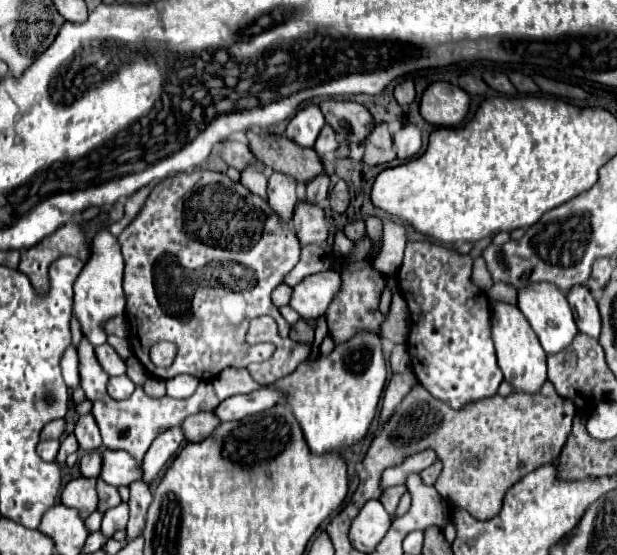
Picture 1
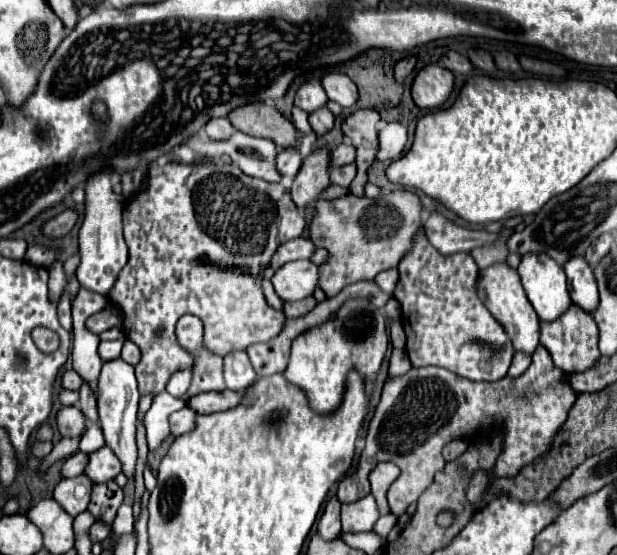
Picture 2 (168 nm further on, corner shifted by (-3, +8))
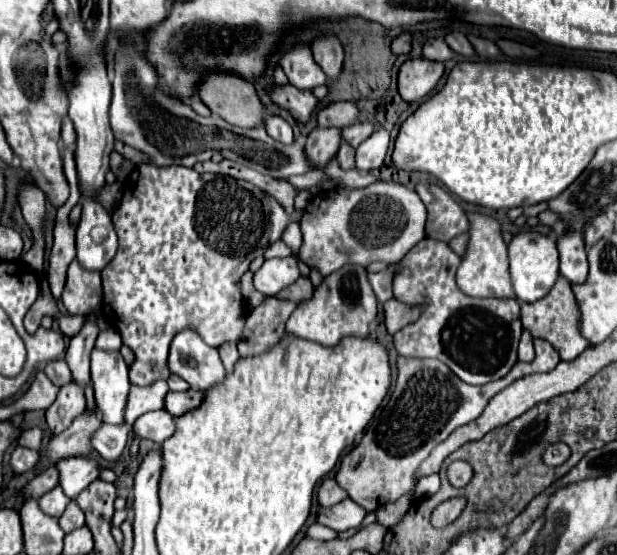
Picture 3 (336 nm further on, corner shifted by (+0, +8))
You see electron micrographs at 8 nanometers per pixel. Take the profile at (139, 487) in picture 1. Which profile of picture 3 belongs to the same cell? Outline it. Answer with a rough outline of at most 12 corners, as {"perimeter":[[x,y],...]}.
{"perimeter":[[92,350],[92,386],[106,424],[122,424],[128,366]]}

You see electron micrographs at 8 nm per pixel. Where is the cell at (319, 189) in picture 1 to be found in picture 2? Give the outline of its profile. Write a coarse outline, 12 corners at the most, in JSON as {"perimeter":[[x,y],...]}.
{"perimeter":[[341,144],[331,152],[333,168],[351,164],[355,148]]}

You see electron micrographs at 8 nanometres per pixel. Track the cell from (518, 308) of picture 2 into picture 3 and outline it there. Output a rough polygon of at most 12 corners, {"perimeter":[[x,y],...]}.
{"perimeter":[[466,212],[468,246],[456,272],[468,296],[510,298],[498,220]]}

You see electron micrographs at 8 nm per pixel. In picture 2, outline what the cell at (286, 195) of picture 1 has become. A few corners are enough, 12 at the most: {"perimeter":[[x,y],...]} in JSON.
{"perimeter":[[295,148],[277,154],[277,168],[283,178],[299,172],[303,158]]}

